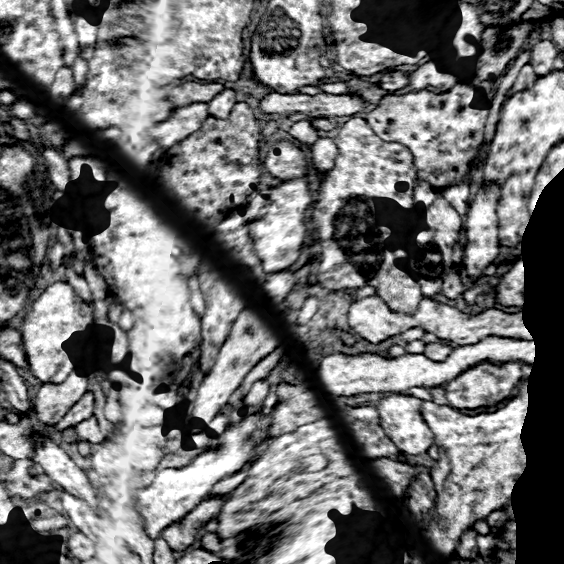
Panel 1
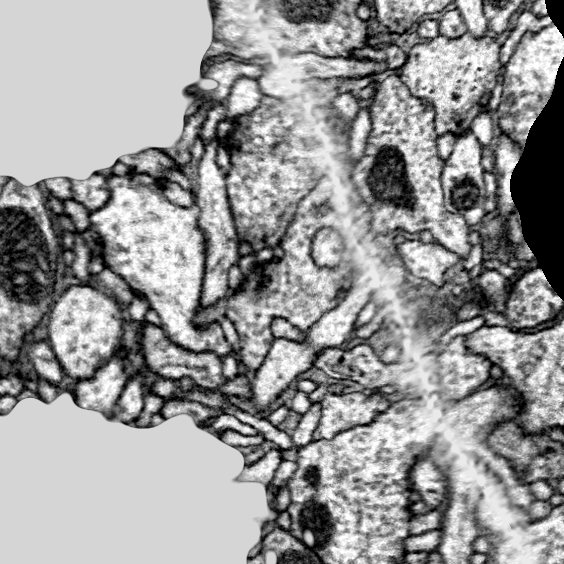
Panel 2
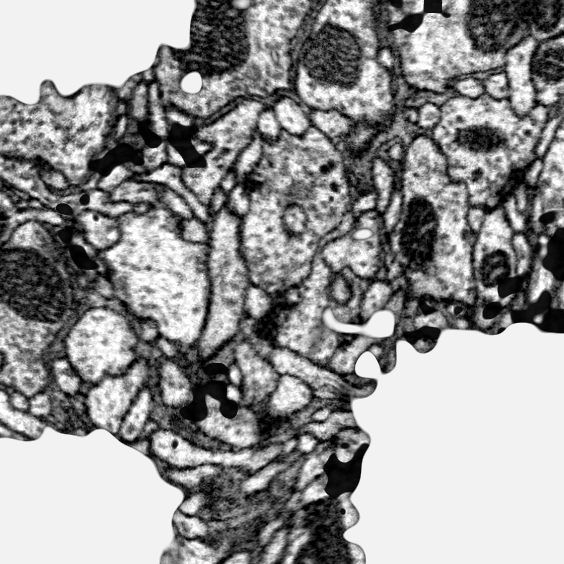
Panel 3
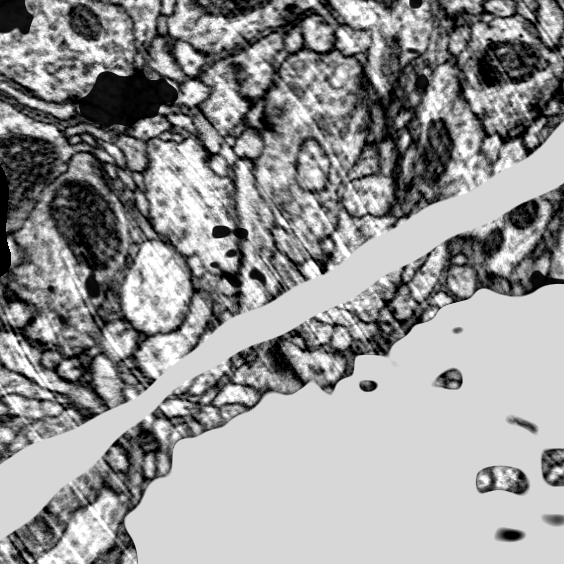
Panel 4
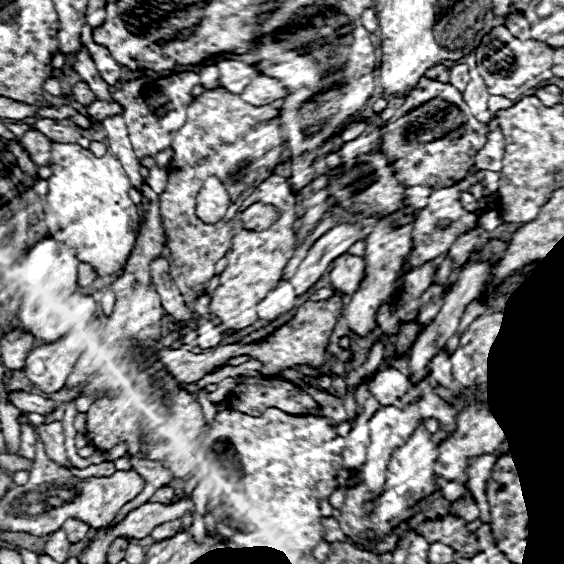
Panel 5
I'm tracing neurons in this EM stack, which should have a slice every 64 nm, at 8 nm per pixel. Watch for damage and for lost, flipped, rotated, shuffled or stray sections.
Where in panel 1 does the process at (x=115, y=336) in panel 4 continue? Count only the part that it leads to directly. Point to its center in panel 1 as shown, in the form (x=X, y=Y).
(x=10, y=347)

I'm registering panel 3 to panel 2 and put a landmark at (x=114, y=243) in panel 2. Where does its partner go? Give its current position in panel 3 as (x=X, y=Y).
(x=126, y=276)

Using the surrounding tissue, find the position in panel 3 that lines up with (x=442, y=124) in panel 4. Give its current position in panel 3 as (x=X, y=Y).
(x=422, y=198)

